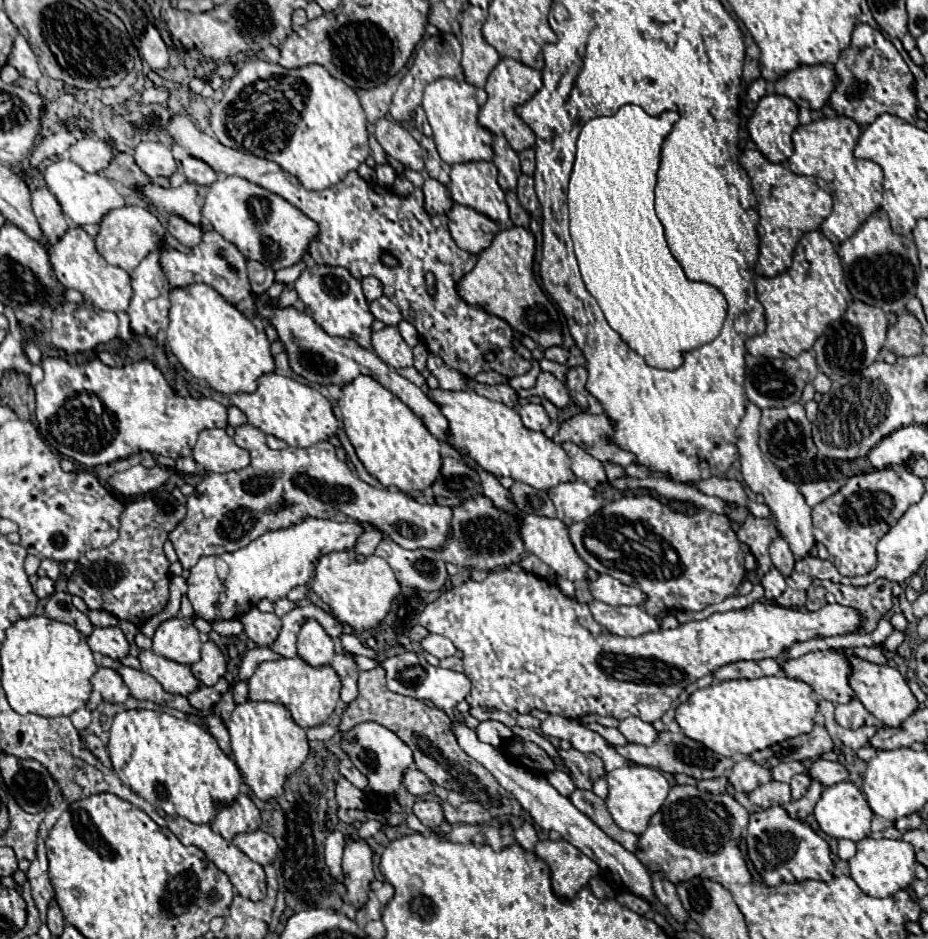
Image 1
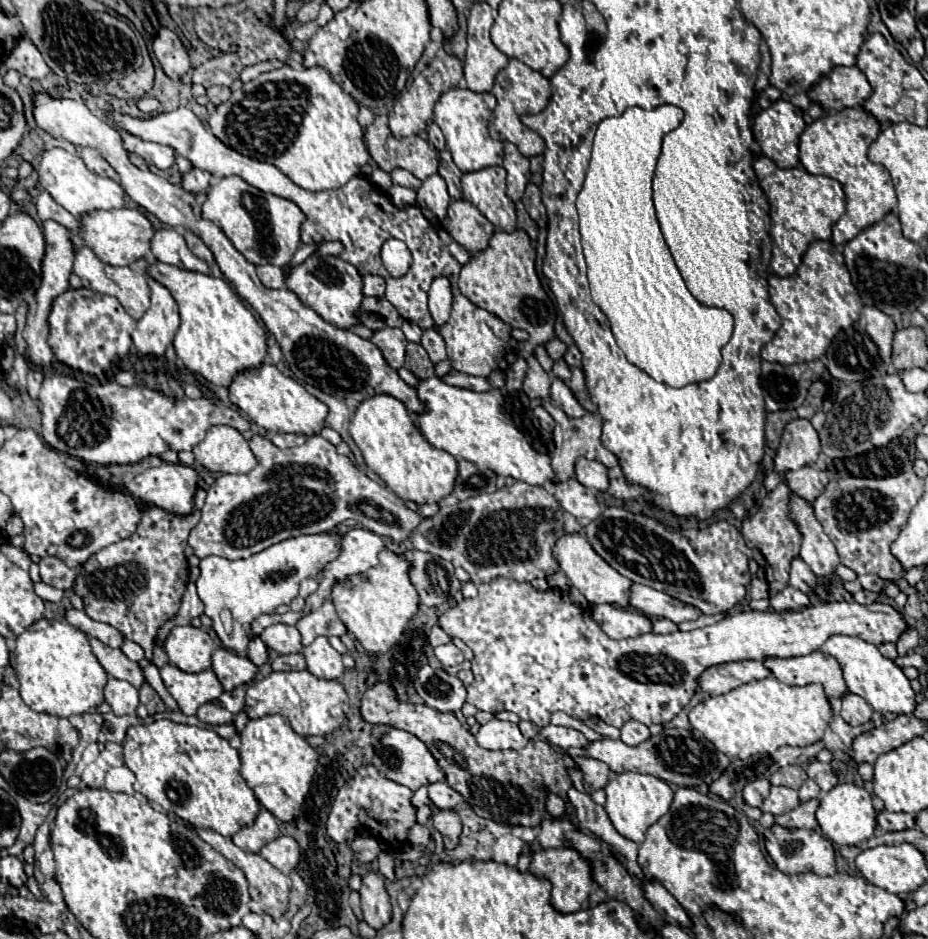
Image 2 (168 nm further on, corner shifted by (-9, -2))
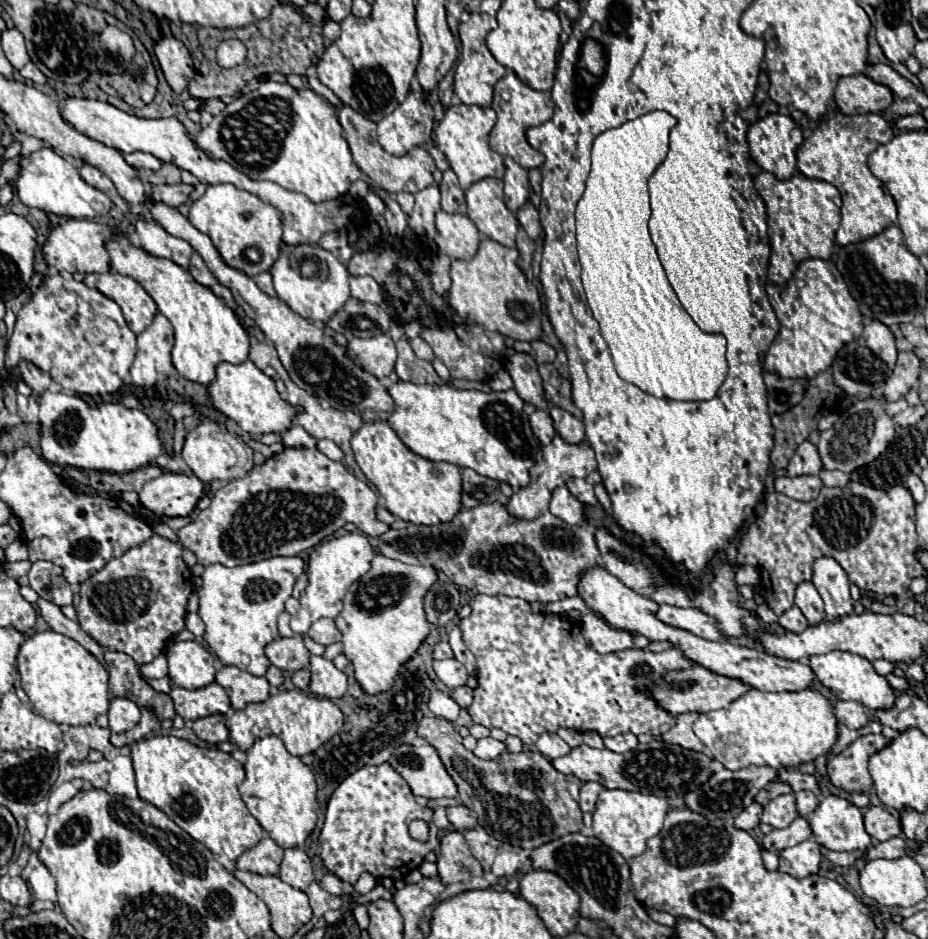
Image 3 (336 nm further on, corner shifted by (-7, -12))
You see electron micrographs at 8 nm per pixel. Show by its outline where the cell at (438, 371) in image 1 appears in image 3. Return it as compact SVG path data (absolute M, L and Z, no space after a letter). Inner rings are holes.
M415 337L415 339L411 339L409 341L411 343L411 347L413 347L413 351L415 351L415 355L419 357L419 359L425 359L425 361L433 361L433 351L431 351L431 347L421 339L421 337Z

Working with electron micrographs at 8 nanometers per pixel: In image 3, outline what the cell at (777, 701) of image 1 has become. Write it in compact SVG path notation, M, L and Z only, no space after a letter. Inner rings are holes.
M749 689L729 707L701 713L693 729L713 757L729 771L739 771L749 765L769 765L773 769L797 767L829 753L839 735L831 703L815 689L781 693Z

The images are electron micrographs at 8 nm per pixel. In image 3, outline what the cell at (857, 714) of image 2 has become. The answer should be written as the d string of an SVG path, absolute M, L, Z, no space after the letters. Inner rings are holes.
M837 701L835 703L835 717L839 723L847 725L849 729L859 729L869 721L867 709L855 701Z

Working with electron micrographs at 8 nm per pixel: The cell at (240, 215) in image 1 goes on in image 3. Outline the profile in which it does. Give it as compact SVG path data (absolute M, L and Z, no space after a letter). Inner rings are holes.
M209 185L205 195L191 203L187 219L193 227L211 237L215 249L229 267L243 271L249 277L267 271L279 257L283 235L279 211L243 189L233 185Z

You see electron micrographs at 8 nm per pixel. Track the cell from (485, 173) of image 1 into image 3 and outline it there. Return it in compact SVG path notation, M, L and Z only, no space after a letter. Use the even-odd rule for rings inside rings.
M481 179L465 191L465 197L467 215L477 225L479 233L505 247L515 247L519 223L517 217L505 207L503 181Z

